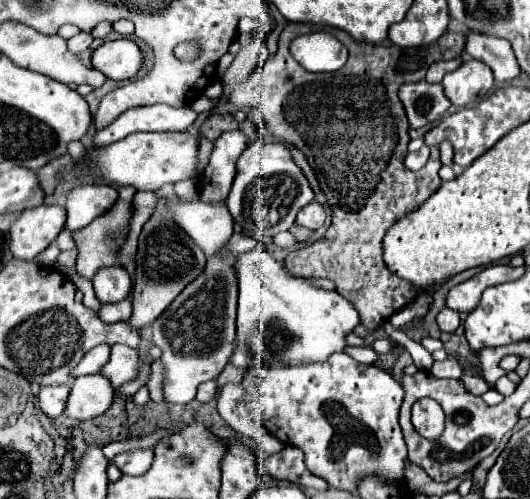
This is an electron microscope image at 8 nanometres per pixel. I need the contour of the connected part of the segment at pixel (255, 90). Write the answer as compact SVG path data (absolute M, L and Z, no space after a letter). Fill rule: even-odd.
M290 23L282 31L278 39L278 53L268 57L246 81L234 85L230 91L230 101L234 105L248 105L256 107L264 121L266 129L272 137L282 141L284 145L294 145L298 147L310 167L314 169L314 175L320 183L322 193L326 195L326 203L332 211L332 225L328 227L326 235L310 243L302 249L292 251L286 257L286 269L292 275L302 275L302 277L320 277L320 279L330 279L336 285L336 291L350 299L354 307L360 313L360 325L354 329L358 337L368 337L372 335L378 327L382 327L392 313L408 305L410 301L416 299L418 289L412 283L406 283L402 277L394 275L384 259L382 259L382 239L386 231L406 215L406 211L416 211L432 193L438 191L442 179L438 175L442 163L440 161L440 151L438 147L431 147L431 154L426 167L422 171L410 171L404 167L404 157L408 153L408 119L404 117L402 103L398 99L398 89L402 83L416 83L422 81L428 67L436 61L442 59L456 59L464 53L466 47L466 33L454 33L446 31L436 43L428 47L414 47L414 49L400 49L392 45L368 45L362 41L352 39L348 33L340 29L328 29L334 33L336 39L344 39L344 45L350 51L348 65L344 65L336 73L310 73L298 65L298 61L290 53L290 43L306 33L306 25L302 23Z

